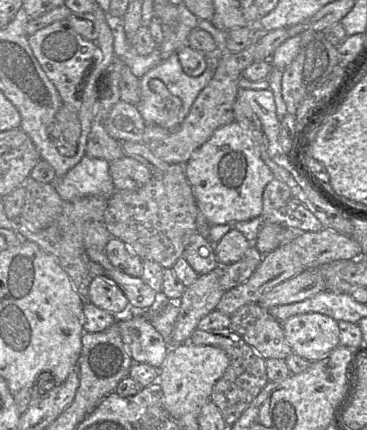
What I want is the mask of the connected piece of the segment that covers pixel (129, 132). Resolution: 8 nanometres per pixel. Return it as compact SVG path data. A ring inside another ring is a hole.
M120 100L111 109L105 128L111 137L120 142L143 142L146 125L136 106Z

